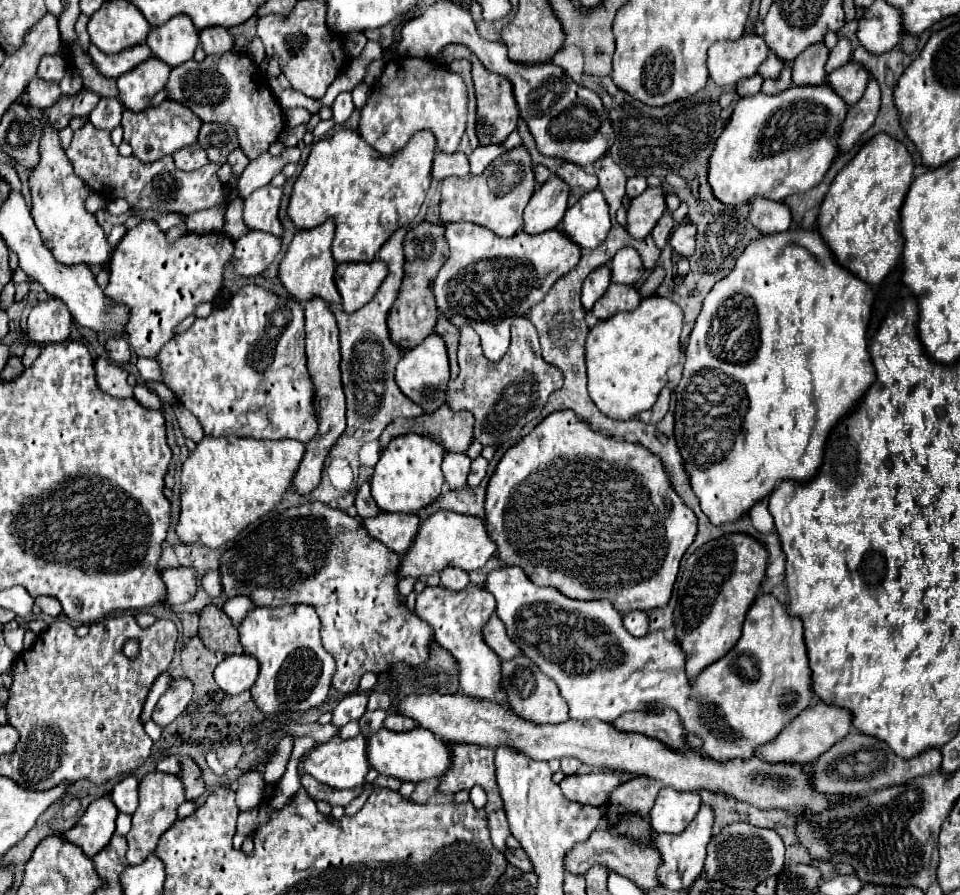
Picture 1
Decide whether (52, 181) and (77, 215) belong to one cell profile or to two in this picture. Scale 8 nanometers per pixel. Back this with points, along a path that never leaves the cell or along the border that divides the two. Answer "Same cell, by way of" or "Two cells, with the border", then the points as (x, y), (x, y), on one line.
Same cell, by way of (66, 211)

